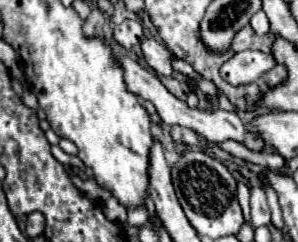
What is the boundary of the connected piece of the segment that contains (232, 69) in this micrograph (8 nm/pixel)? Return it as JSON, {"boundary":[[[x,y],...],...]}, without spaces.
{"boundary":[[[235,55],[226,61],[220,74],[231,85],[245,85],[261,77],[265,71],[273,67],[273,55]]]}

